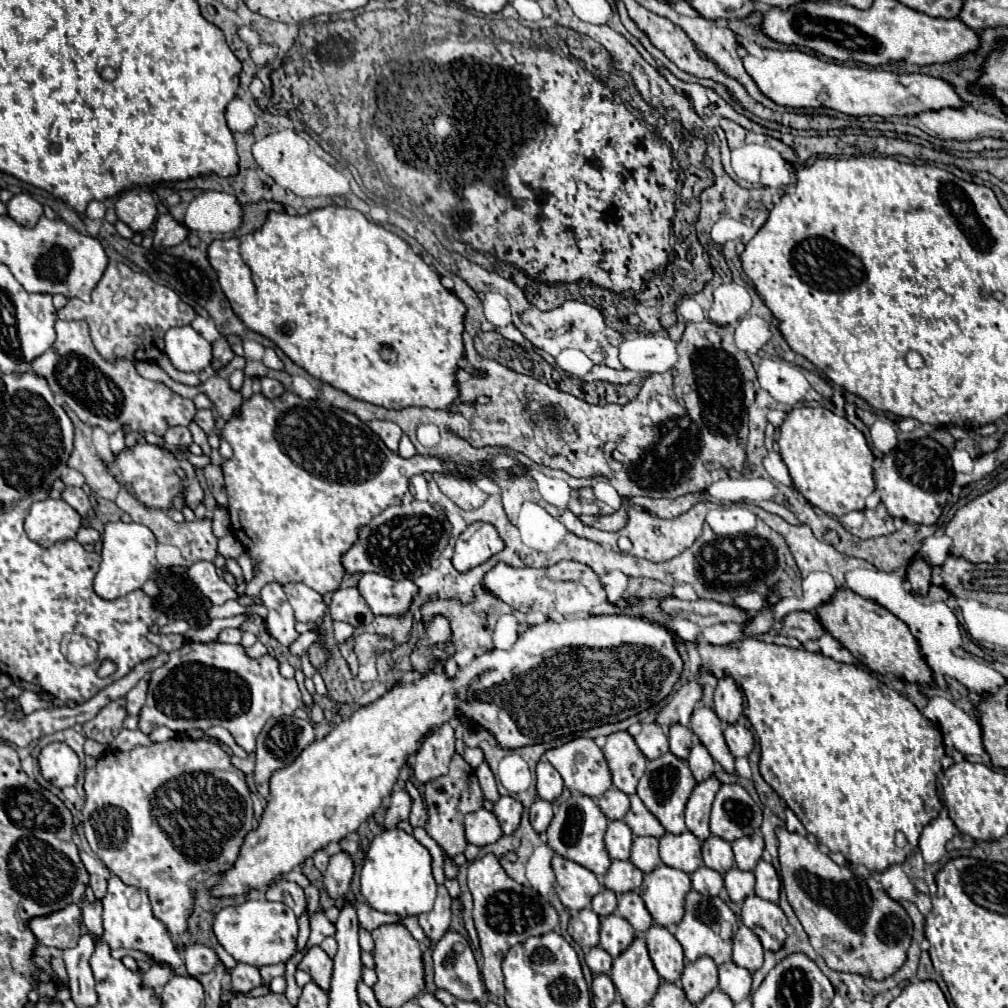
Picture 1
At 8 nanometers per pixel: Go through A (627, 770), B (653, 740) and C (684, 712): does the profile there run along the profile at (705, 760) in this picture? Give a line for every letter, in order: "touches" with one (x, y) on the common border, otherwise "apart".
A: apart
B: apart
C: apart

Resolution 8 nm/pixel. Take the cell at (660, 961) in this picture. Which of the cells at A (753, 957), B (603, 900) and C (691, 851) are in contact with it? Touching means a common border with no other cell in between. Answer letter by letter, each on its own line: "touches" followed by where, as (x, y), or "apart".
A: apart
B: apart
C: apart

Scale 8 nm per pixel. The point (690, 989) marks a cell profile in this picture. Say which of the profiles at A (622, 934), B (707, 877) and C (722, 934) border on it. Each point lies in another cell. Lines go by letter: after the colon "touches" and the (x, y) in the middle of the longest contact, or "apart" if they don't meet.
A: apart
B: apart
C: touches (702, 957)

